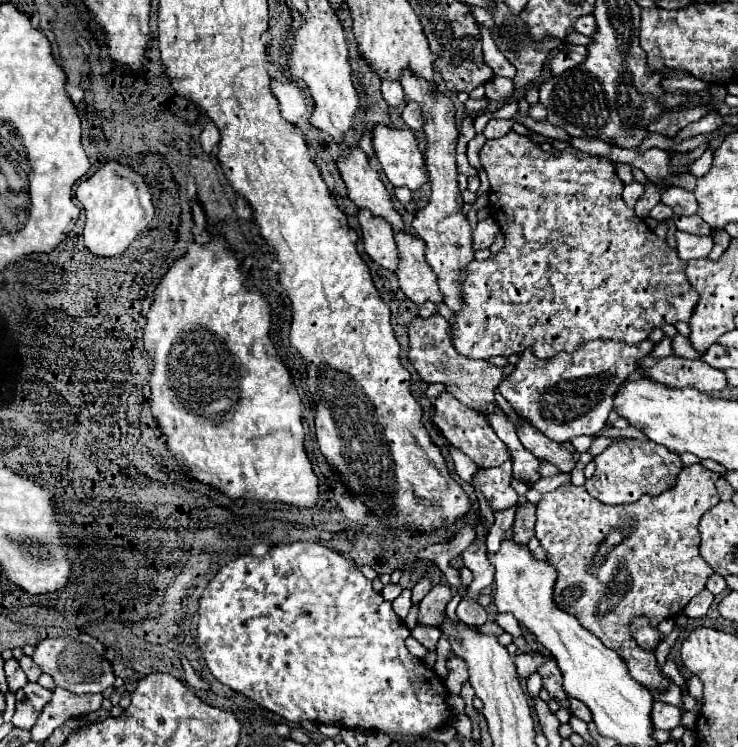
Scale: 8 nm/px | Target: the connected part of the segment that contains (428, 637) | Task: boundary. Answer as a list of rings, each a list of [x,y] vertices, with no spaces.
[[[416,626],[412,630],[412,636],[422,644],[426,646],[428,652],[436,652],[436,644],[438,644],[438,638],[440,638],[440,630],[438,628],[432,628],[432,626]]]

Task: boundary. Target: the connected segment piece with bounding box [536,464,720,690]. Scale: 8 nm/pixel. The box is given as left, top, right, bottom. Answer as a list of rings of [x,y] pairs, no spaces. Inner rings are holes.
[[[702,464],[686,466],[680,472],[674,490],[664,492],[662,496],[642,496],[638,502],[620,506],[602,504],[592,498],[584,486],[562,484],[554,492],[542,494],[536,506],[536,538],[546,550],[546,562],[558,574],[554,584],[554,604],[564,612],[574,614],[578,622],[600,638],[606,648],[618,652],[618,656],[626,662],[630,676],[648,688],[664,690],[668,682],[656,666],[656,654],[642,652],[642,648],[630,640],[630,620],[634,616],[646,616],[650,624],[658,624],[664,618],[678,616],[714,572],[698,552],[698,522],[704,512],[720,502],[714,488],[718,478],[718,474],[706,470]]]

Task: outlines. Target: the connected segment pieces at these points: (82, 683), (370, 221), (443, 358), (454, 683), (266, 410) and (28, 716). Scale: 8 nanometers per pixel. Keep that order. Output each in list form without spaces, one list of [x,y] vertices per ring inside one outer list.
[[[72,632],[62,638],[46,638],[36,646],[36,652],[32,654],[32,660],[38,664],[38,668],[52,676],[54,684],[70,690],[74,694],[92,694],[92,692],[104,692],[114,682],[112,664],[106,660],[106,648],[84,632]]]
[[[358,210],[358,222],[362,228],[366,254],[376,264],[394,272],[398,268],[398,250],[394,244],[394,230],[390,228],[390,224],[380,216],[372,216],[368,210]]]
[[[434,314],[430,318],[414,318],[408,324],[408,360],[420,374],[420,378],[428,384],[442,382],[446,386],[446,392],[450,392],[454,398],[458,398],[464,406],[480,412],[480,414],[492,414],[496,408],[496,388],[502,380],[504,368],[492,366],[488,360],[474,360],[466,358],[456,352],[456,348],[450,344],[450,332],[446,328],[446,320],[440,314]]]
[[[450,658],[446,662],[448,666],[448,678],[446,678],[446,690],[448,694],[460,694],[462,684],[468,680],[468,666],[462,658]]]
[[[208,226],[208,232],[212,238],[212,242],[208,246],[200,246],[200,244],[192,242],[188,246],[186,256],[170,266],[170,270],[166,272],[166,276],[162,278],[162,282],[156,288],[152,308],[146,316],[144,348],[152,356],[152,362],[154,362],[154,370],[152,370],[152,378],[150,378],[152,414],[158,422],[160,432],[166,436],[168,450],[172,452],[176,462],[186,468],[186,474],[190,478],[220,490],[224,496],[228,496],[232,500],[246,498],[246,500],[258,500],[258,502],[284,502],[284,504],[292,504],[298,508],[312,508],[318,502],[318,478],[312,470],[312,464],[310,464],[306,452],[304,452],[304,428],[302,428],[302,408],[304,406],[300,402],[298,392],[290,390],[290,386],[292,386],[290,372],[282,364],[282,360],[278,358],[278,354],[270,342],[270,336],[268,336],[268,332],[270,332],[270,306],[257,288],[253,287],[253,290],[248,290],[249,274],[240,272],[240,262],[236,260],[232,250],[226,246],[222,236],[218,232],[212,232],[210,226]]]
[[[26,684],[22,690],[16,692],[16,714],[12,718],[12,724],[16,728],[22,728],[22,730],[30,730],[40,712],[44,710],[44,706],[50,702],[52,698],[52,690],[48,688],[42,688],[40,684]]]

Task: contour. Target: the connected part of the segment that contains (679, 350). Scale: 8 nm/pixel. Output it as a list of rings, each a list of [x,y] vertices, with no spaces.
[[[676,334],[676,336],[672,338],[672,350],[674,350],[674,354],[680,356],[680,358],[694,358],[694,360],[700,358],[700,352],[698,352],[698,350],[692,350],[690,340],[684,338],[682,334]]]

